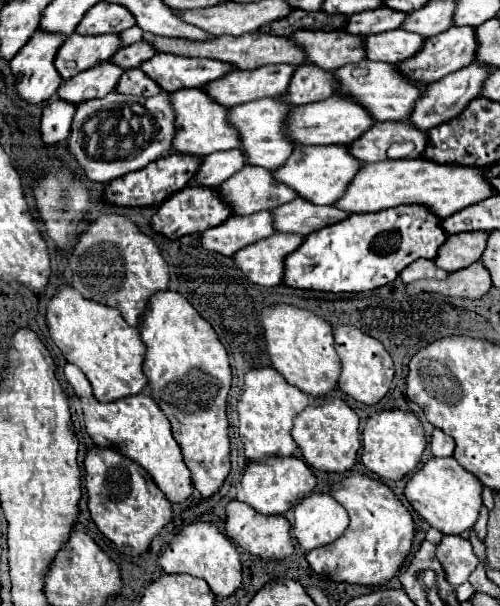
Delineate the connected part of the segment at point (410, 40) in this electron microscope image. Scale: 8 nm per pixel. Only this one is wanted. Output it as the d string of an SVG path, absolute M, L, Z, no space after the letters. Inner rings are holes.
M396 28L396 30L388 30L384 34L362 36L362 42L364 42L368 60L398 64L398 62L414 56L416 50L422 48L424 38Z

